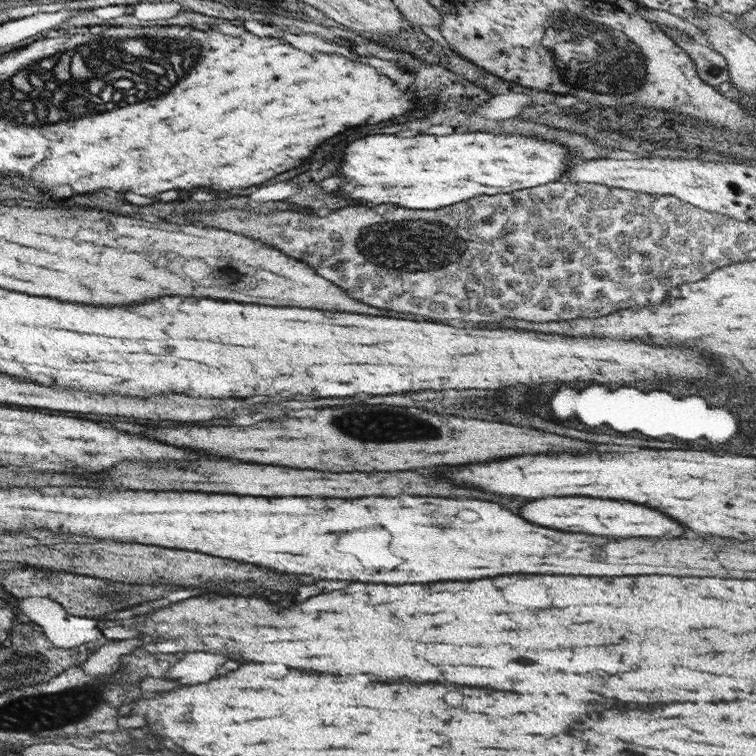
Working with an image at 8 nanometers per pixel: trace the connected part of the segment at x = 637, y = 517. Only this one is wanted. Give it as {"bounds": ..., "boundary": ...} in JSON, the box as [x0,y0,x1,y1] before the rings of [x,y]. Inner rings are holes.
{"bounds":[517,496,683,538],"boundary":[[[563,496],[563,498],[543,498],[543,500],[531,500],[523,504],[517,514],[537,526],[563,530],[563,532],[581,532],[591,536],[615,536],[615,538],[627,538],[627,536],[653,536],[659,538],[663,534],[679,536],[683,534],[681,524],[669,520],[667,516],[661,516],[655,510],[649,510],[639,504],[629,502],[617,502],[617,500],[597,500],[587,496]]]}

